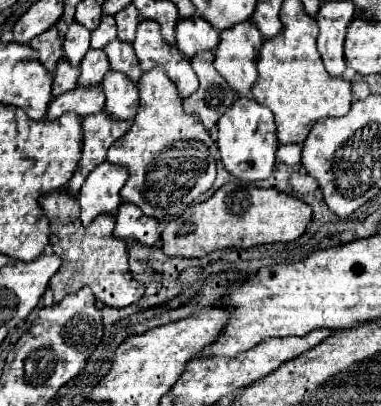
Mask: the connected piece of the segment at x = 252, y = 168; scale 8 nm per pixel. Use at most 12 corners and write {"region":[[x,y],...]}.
{"region":[[243,96],[219,118],[221,162],[241,180],[271,176],[273,112]]}

